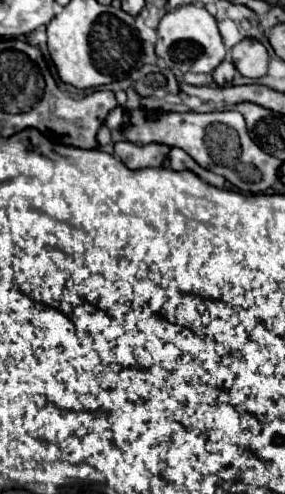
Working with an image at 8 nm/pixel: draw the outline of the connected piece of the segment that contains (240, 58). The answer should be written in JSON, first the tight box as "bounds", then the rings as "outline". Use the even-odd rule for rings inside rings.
{"bounds":[232,39,268,77],"outline":[[[242,39],[232,47],[232,63],[244,77],[262,77],[268,69],[268,51],[256,39]]]}

